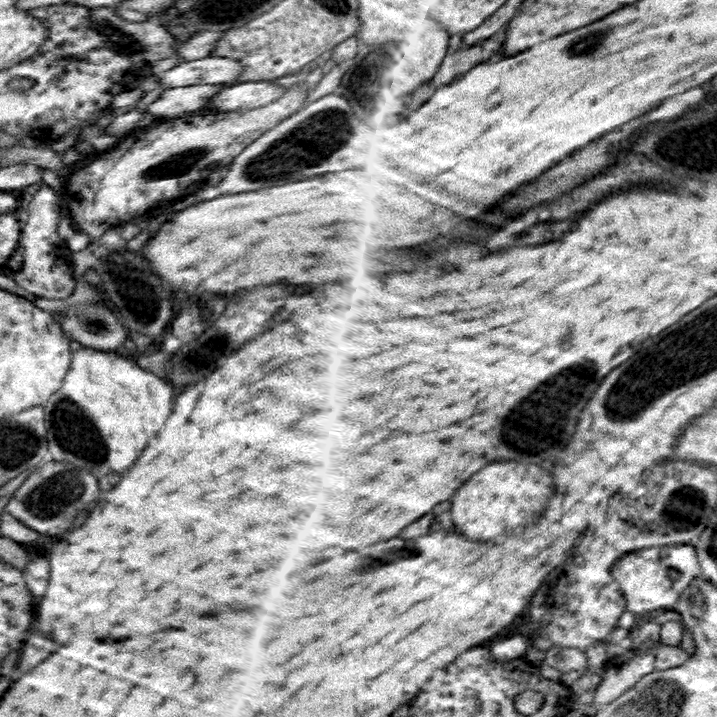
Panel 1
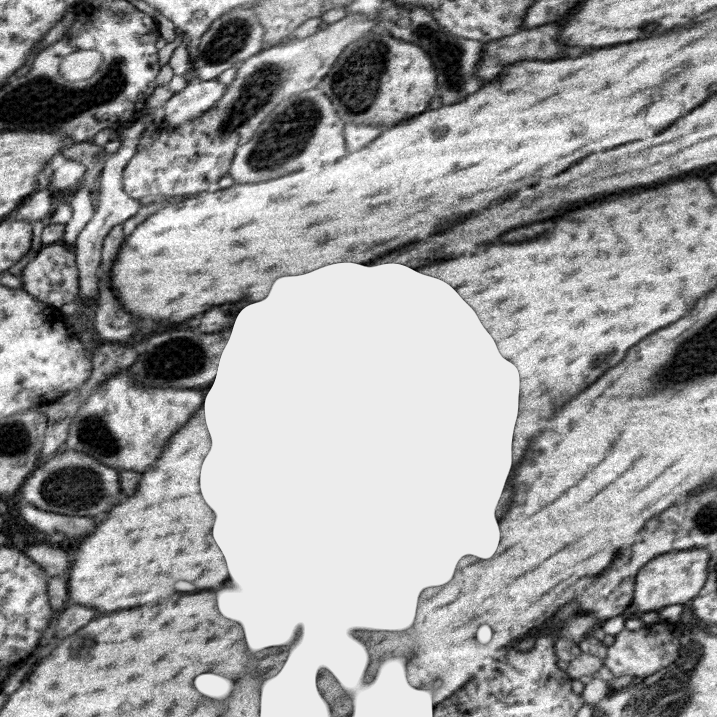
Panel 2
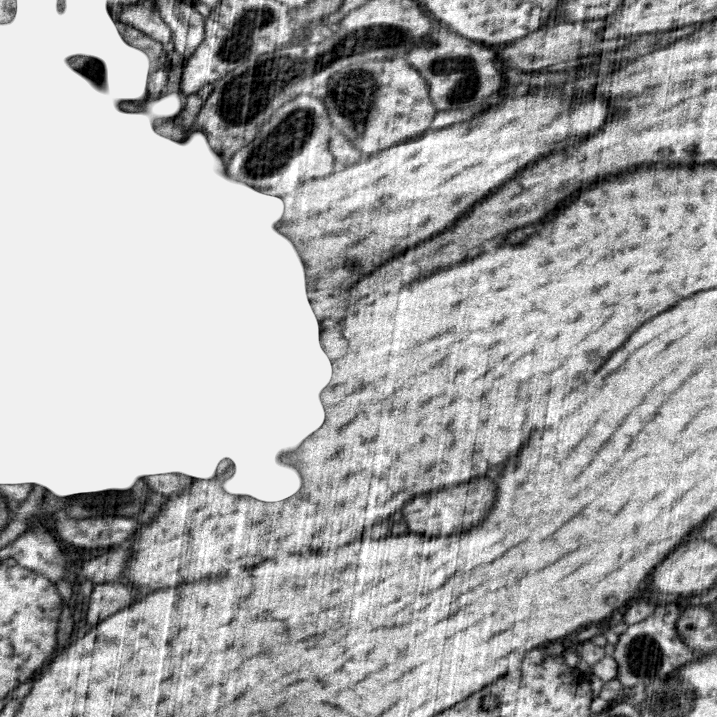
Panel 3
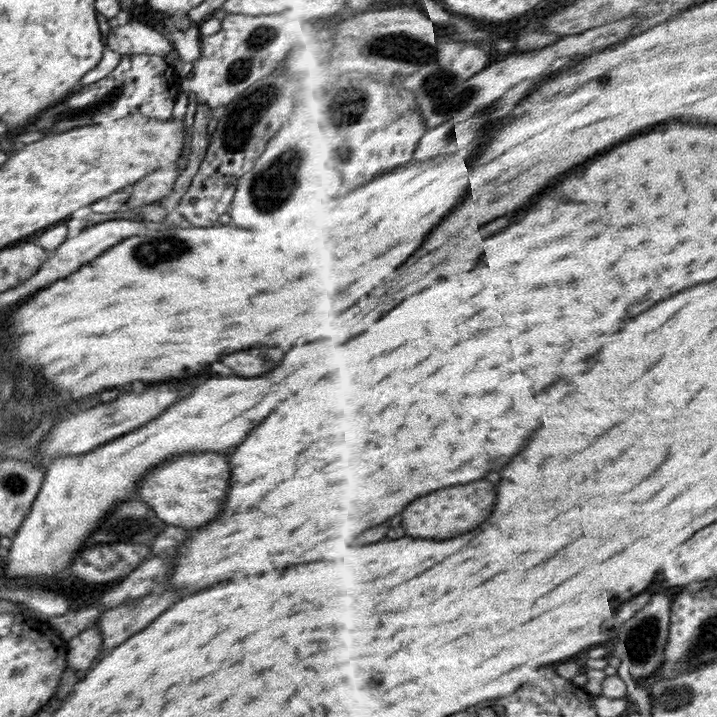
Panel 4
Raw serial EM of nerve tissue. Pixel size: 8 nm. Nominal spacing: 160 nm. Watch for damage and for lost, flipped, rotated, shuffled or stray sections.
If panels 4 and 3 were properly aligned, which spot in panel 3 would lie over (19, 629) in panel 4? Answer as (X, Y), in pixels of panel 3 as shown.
(23, 592)

